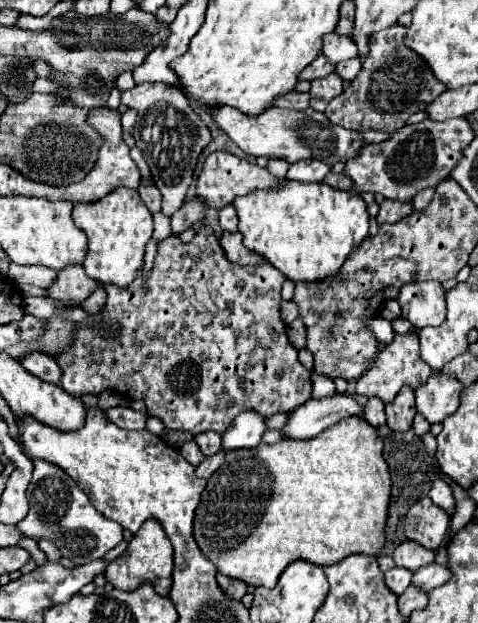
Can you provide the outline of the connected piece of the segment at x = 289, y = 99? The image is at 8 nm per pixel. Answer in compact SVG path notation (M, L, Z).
M291 90L283 96L277 96L273 100L275 106L279 108L295 108L295 110L307 110L309 106L309 94L307 92L297 92L297 90Z

